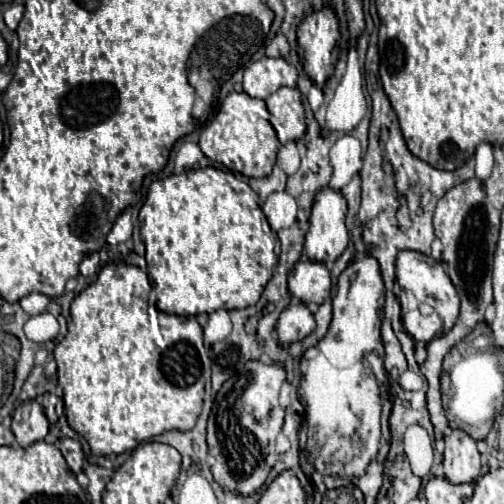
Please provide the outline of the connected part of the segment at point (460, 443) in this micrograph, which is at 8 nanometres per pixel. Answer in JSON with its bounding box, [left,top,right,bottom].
[443,428,481,484]

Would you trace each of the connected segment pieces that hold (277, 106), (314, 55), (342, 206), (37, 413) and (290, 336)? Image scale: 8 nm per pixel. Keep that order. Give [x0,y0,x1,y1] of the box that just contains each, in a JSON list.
[[265,88,305,144],[297,8,339,86],[305,188,349,262],[11,400,49,446],[277,302,315,344]]

